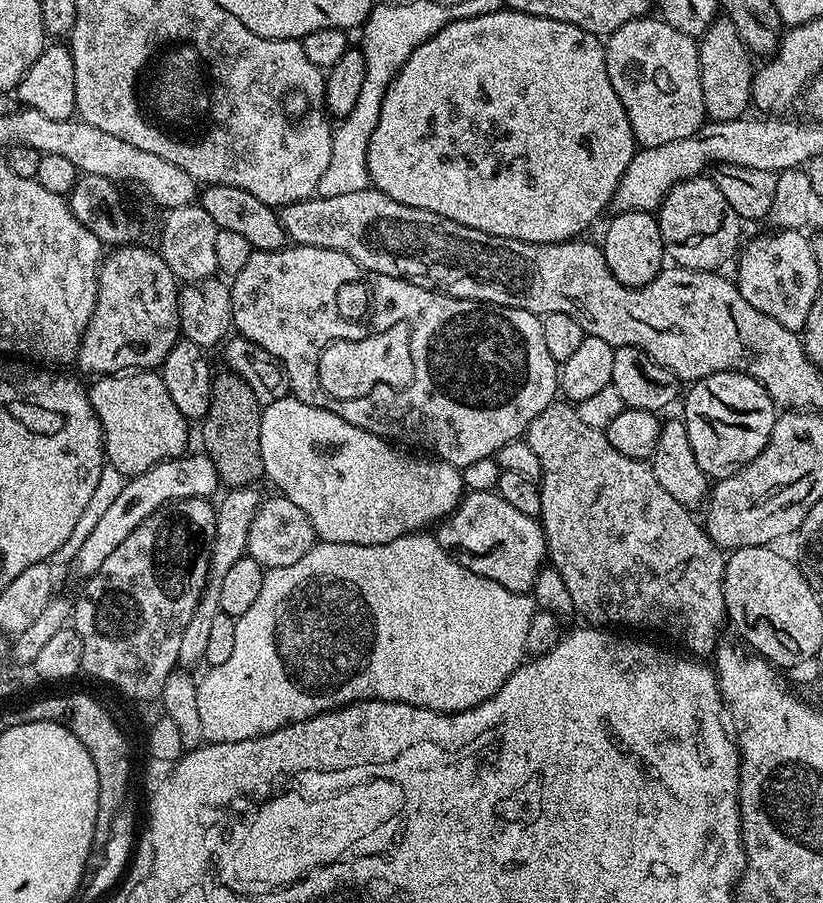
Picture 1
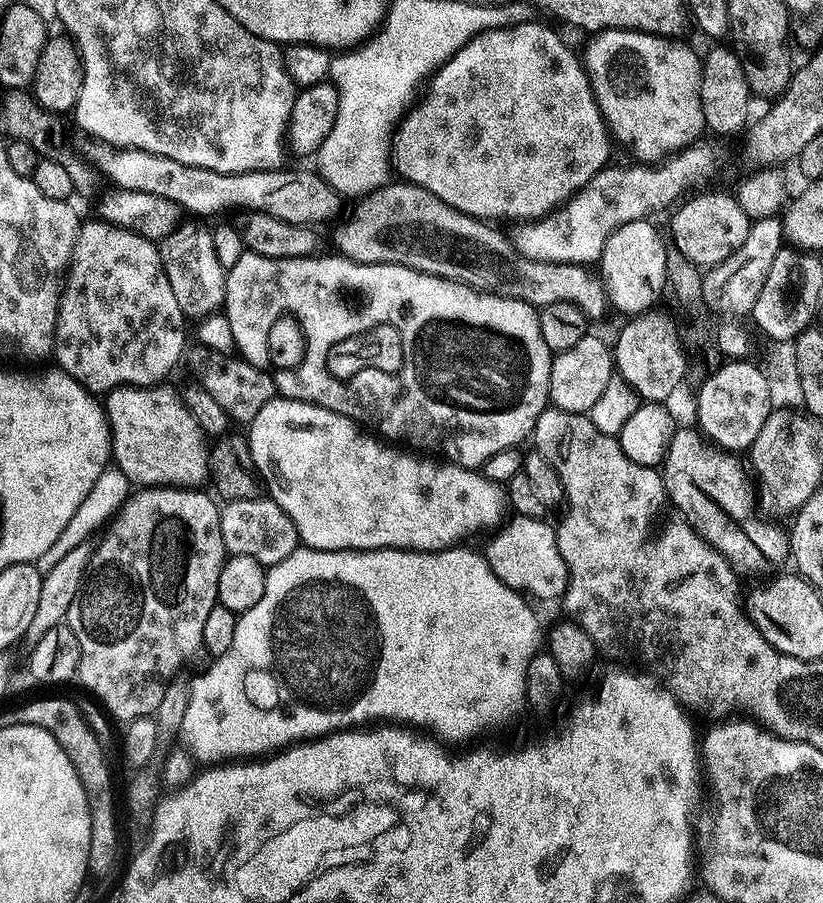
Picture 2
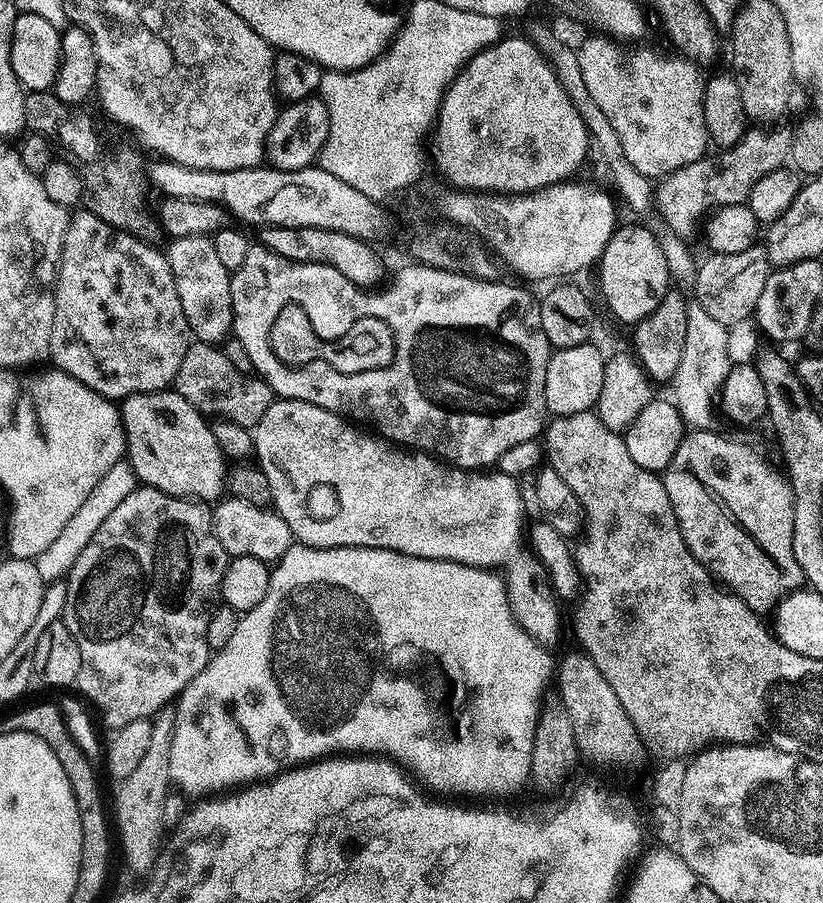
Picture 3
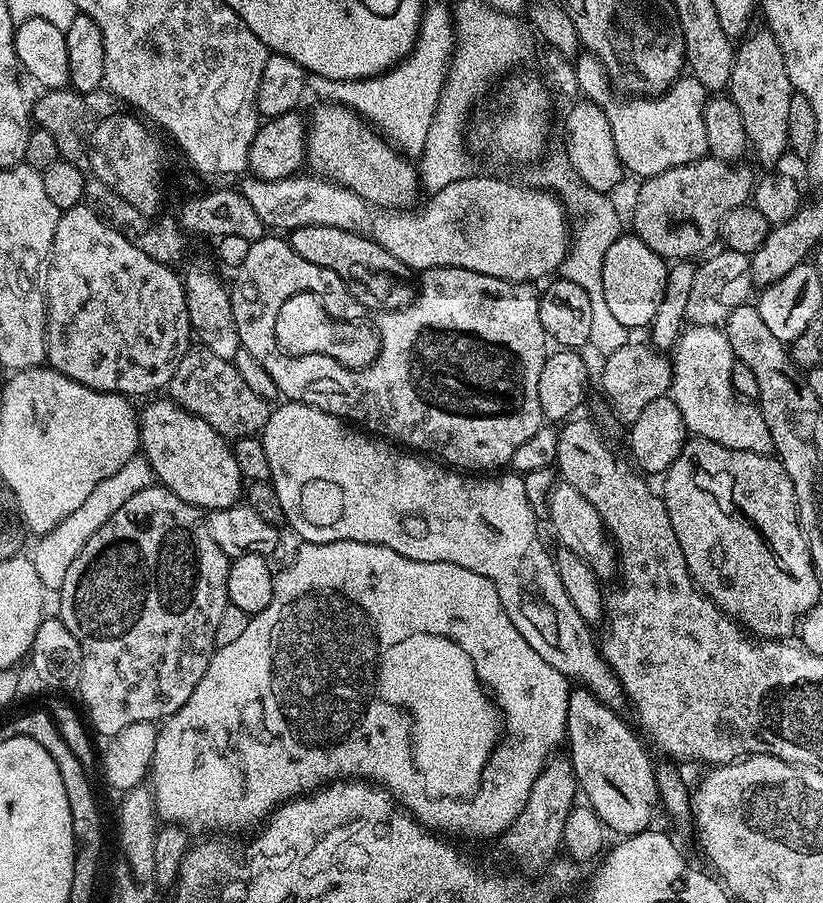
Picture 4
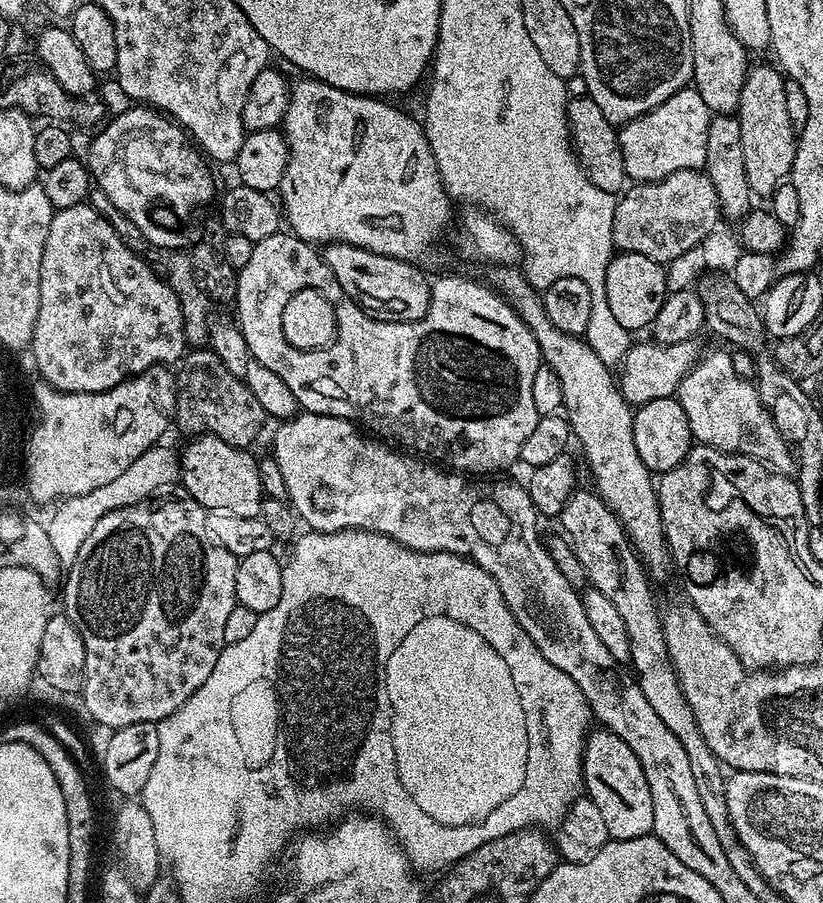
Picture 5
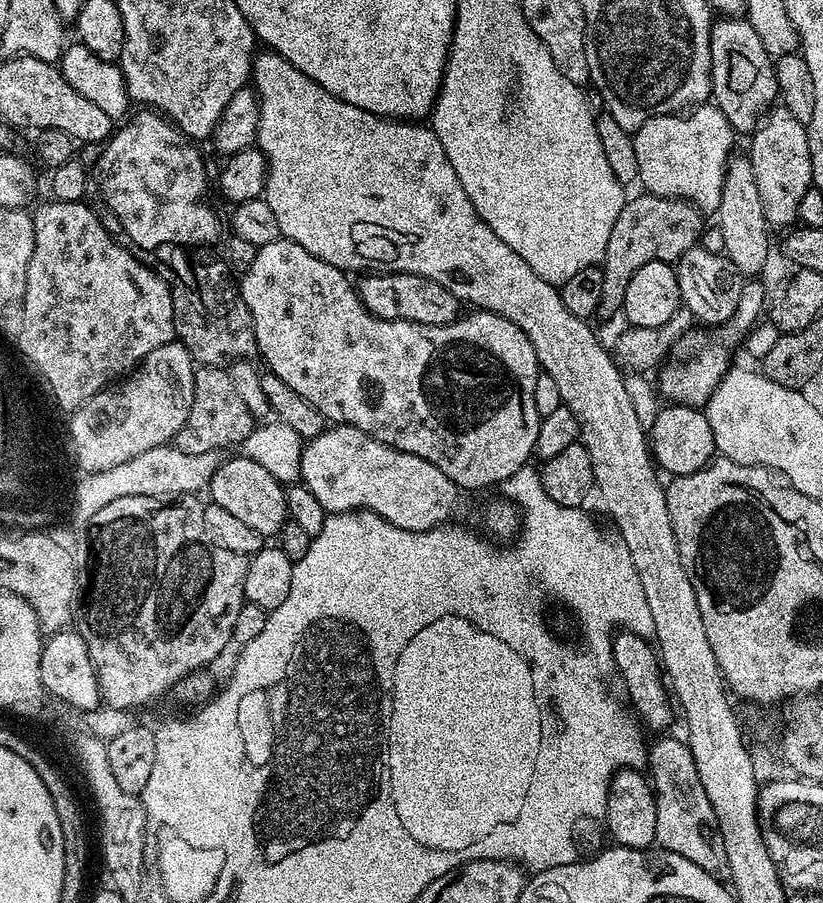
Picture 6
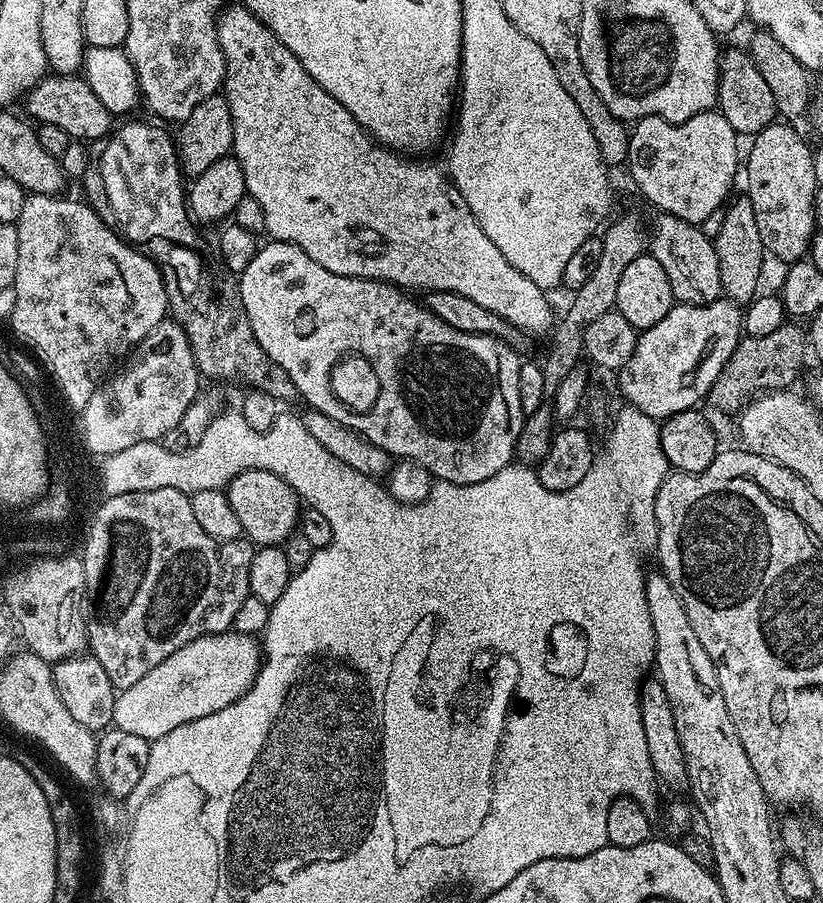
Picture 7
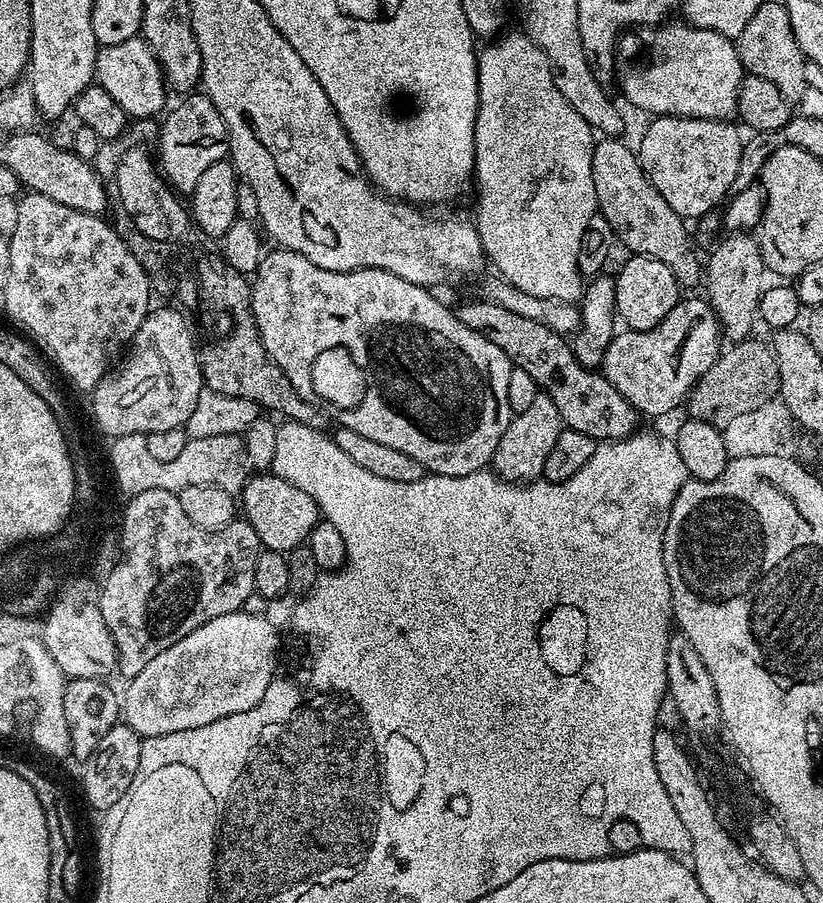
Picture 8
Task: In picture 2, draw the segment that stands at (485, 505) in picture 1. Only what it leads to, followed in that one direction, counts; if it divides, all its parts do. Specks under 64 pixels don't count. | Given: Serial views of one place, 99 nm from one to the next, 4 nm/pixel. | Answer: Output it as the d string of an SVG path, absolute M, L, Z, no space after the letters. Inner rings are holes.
M513 515L511 519L501 523L491 533L493 536L489 538L488 545L482 548L482 555L488 561L490 570L494 570L503 584L533 601L559 601L568 585L568 571L556 545L555 527L551 523L548 525L544 518L535 520Z

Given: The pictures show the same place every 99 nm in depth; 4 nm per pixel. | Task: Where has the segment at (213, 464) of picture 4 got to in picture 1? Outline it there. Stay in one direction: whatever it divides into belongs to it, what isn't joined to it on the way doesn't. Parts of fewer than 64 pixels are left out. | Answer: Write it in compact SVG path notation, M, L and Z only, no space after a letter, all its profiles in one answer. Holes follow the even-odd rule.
M132 370L127 374L101 375L92 382L88 397L104 431L104 454L111 468L131 478L163 460L185 455L190 424L178 406L174 406L159 371Z

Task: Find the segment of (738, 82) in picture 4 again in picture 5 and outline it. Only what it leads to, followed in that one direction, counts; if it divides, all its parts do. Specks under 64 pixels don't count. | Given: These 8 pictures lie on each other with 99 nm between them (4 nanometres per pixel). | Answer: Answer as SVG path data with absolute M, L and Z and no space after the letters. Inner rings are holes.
M753 63L748 70L748 77L744 80L738 117L742 130L742 158L745 160L745 178L753 197L764 196L770 198L777 188L785 183L792 175L792 163L796 157L797 129L790 122L790 114L786 111L784 81L779 67L768 64Z

